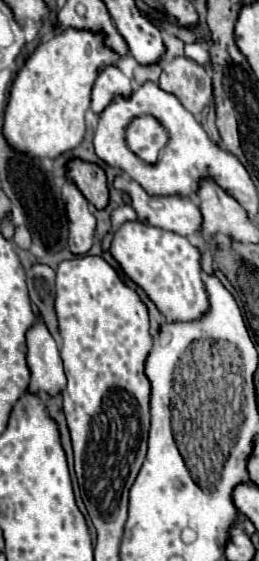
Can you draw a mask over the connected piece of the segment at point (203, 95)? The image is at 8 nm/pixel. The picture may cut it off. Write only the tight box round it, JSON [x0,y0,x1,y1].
[158,56,212,116]

